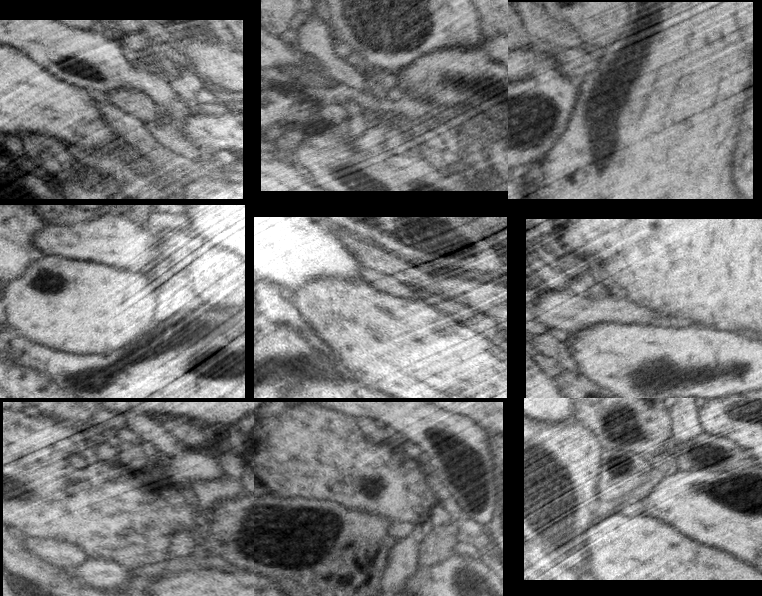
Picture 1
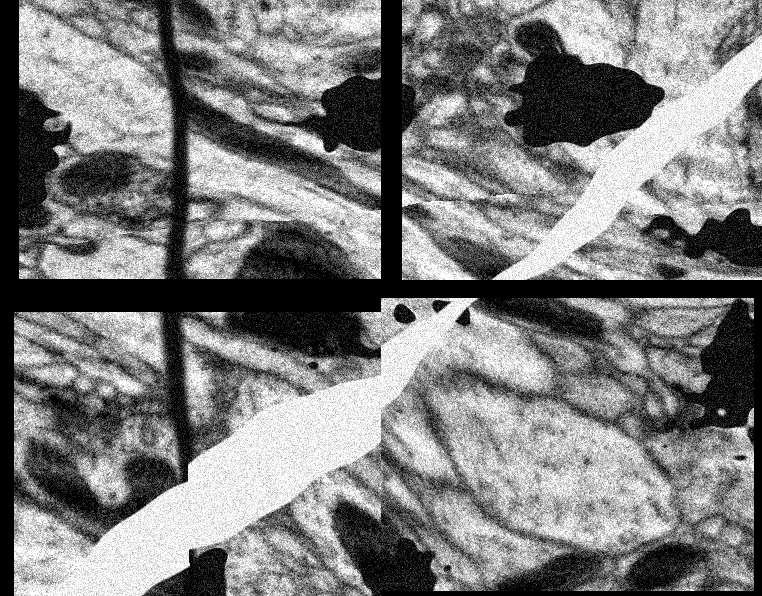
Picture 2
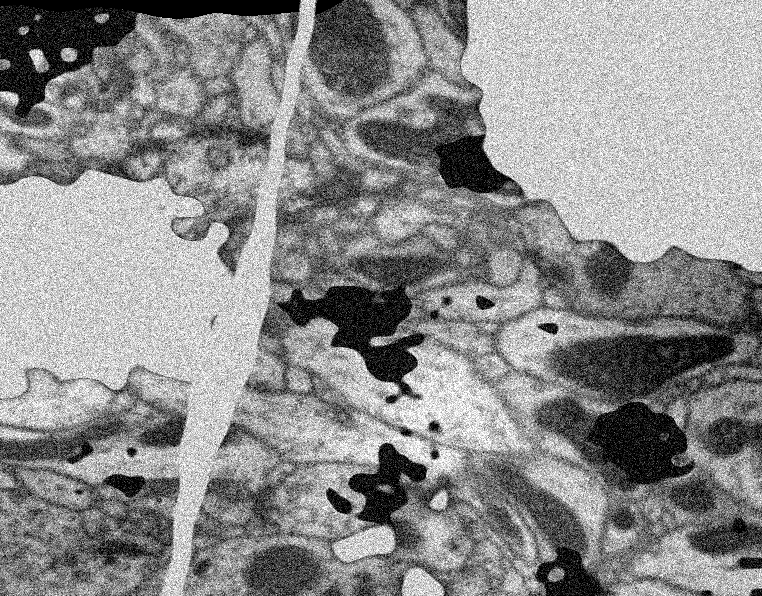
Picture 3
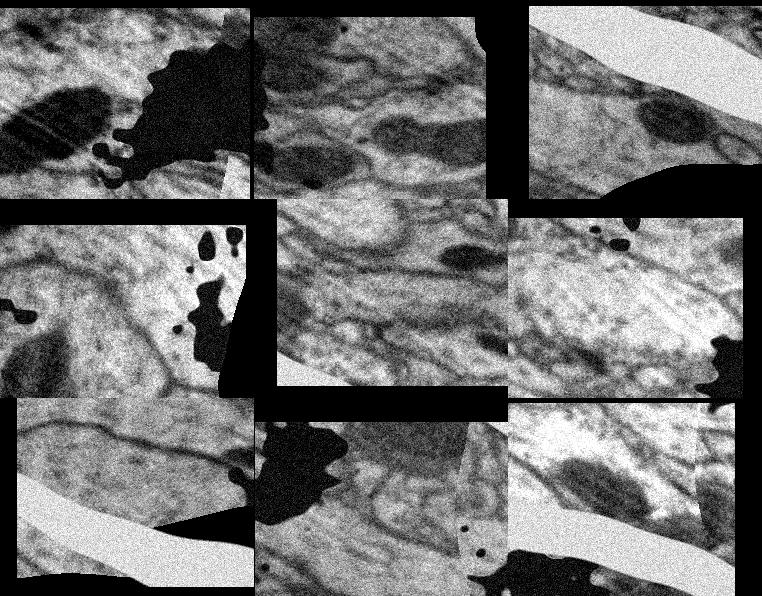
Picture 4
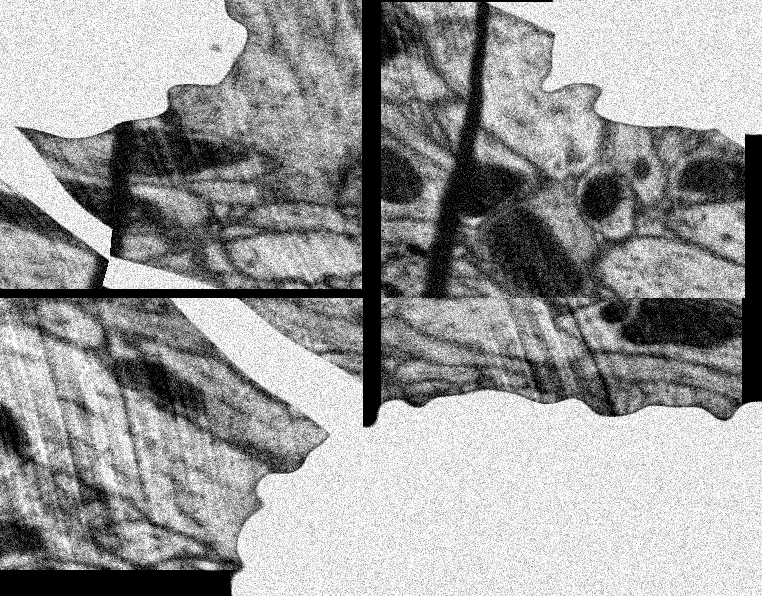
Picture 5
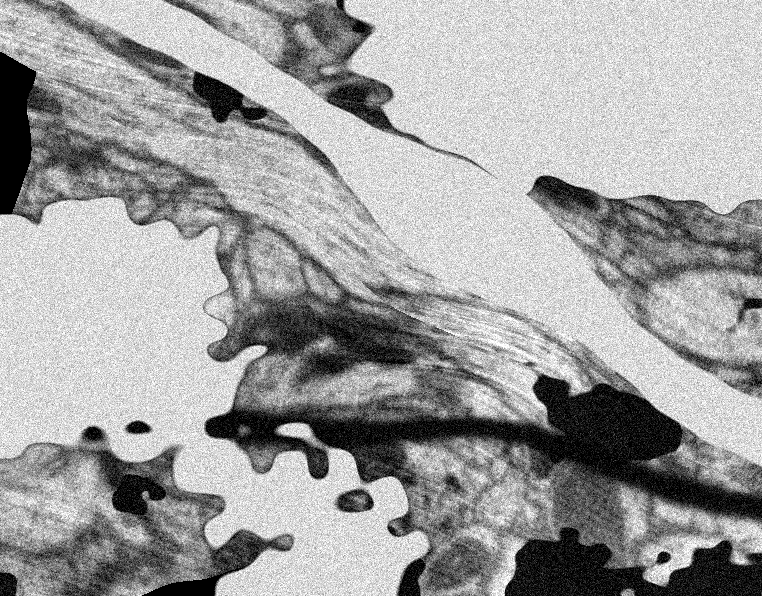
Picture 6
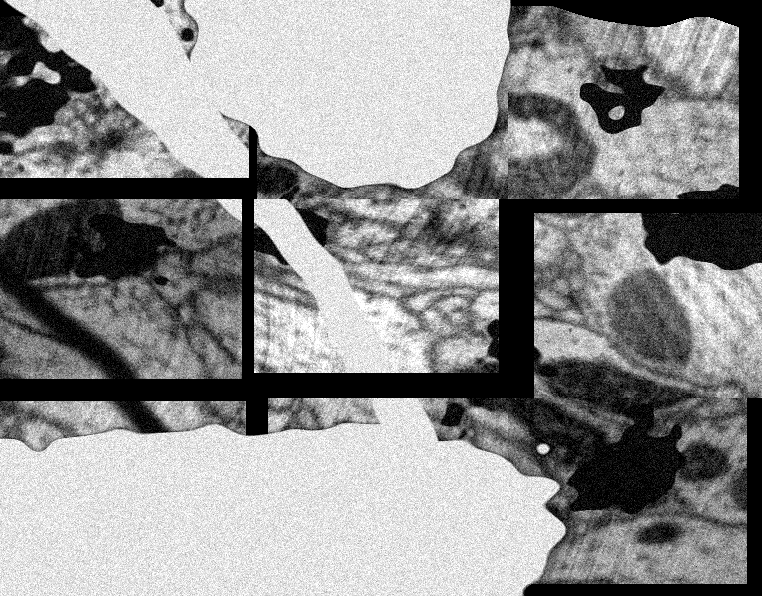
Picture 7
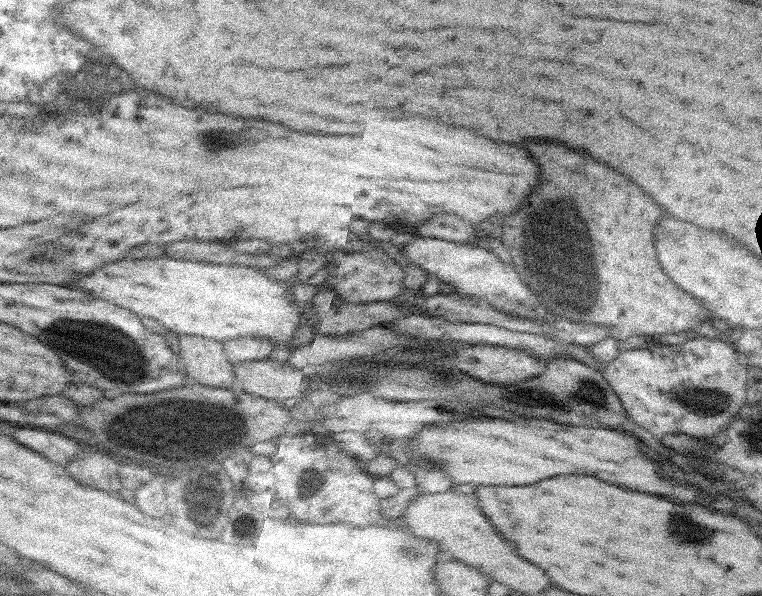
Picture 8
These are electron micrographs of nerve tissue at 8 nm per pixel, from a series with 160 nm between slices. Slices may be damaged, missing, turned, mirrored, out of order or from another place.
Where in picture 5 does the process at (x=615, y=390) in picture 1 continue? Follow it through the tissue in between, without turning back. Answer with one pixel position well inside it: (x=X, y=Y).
(x=305, y=256)

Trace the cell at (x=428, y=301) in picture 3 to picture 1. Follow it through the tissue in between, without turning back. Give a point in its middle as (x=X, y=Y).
(x=560, y=310)

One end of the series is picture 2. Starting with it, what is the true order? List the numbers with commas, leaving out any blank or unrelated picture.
2, 5, 6, 1, 3, 7, 4, 8

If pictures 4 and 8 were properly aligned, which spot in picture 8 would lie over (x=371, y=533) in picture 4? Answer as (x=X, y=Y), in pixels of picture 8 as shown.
(x=130, y=523)

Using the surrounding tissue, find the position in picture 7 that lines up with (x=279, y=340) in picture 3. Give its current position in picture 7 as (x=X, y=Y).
(x=236, y=325)

